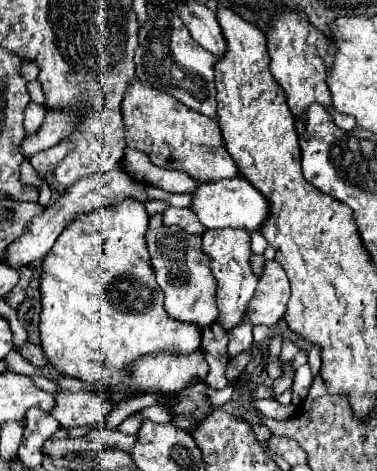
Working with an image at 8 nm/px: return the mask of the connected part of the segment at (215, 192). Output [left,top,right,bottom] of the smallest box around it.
[190,176,270,232]

